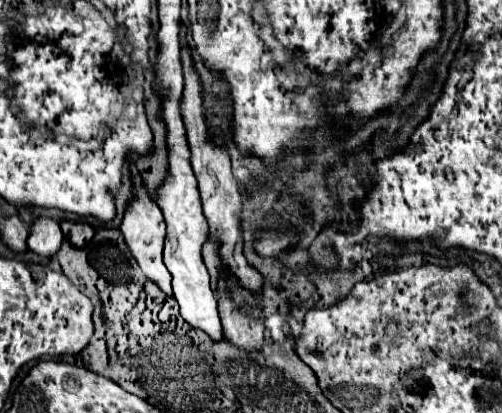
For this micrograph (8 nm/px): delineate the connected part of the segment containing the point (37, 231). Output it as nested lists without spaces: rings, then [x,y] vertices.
[[[38,218],[32,224],[28,246],[38,256],[50,260],[52,256],[58,254],[58,250],[62,248],[62,242],[64,242],[64,234],[62,234],[58,222],[54,222],[50,218]]]

